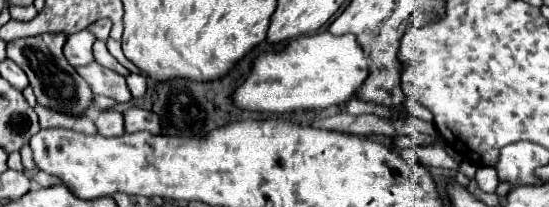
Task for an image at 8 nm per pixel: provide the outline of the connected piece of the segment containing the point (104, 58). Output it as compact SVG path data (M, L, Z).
M95 39L95 43L93 43L93 59L95 59L99 65L109 67L109 69L113 69L113 71L117 71L117 73L121 73L121 75L127 75L127 73L129 73L129 71L107 51L105 41Z

